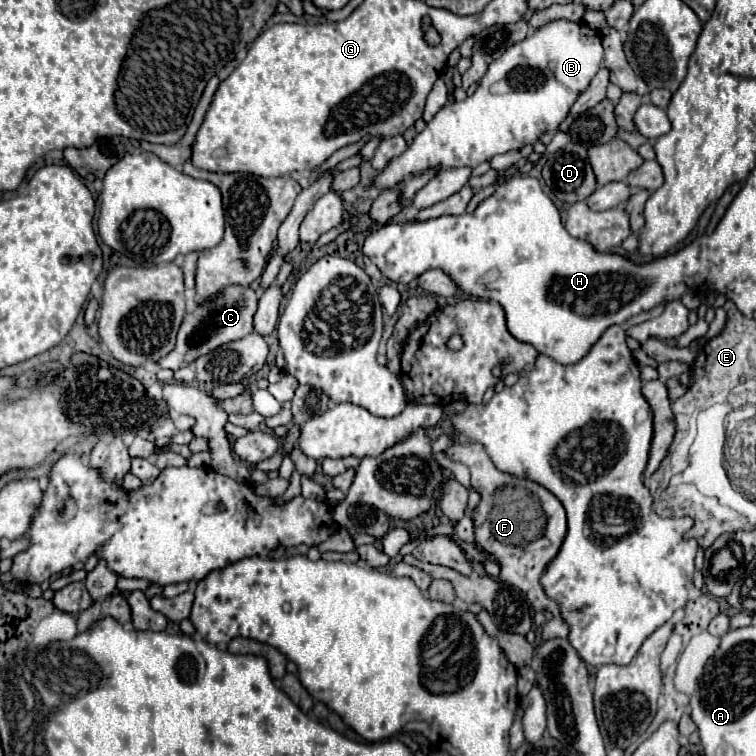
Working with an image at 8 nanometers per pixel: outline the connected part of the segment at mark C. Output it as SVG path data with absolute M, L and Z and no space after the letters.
M232 284L228 288L224 288L222 292L218 292L216 296L208 298L204 304L194 306L186 316L184 322L178 330L178 338L176 338L176 346L174 350L158 360L160 368L170 368L170 370L178 370L182 366L188 366L192 362L196 362L200 356L208 354L210 350L228 344L232 340L244 338L248 336L254 328L252 328L252 318L256 314L256 304L258 304L258 294L256 290L252 290L250 286L238 286Z

